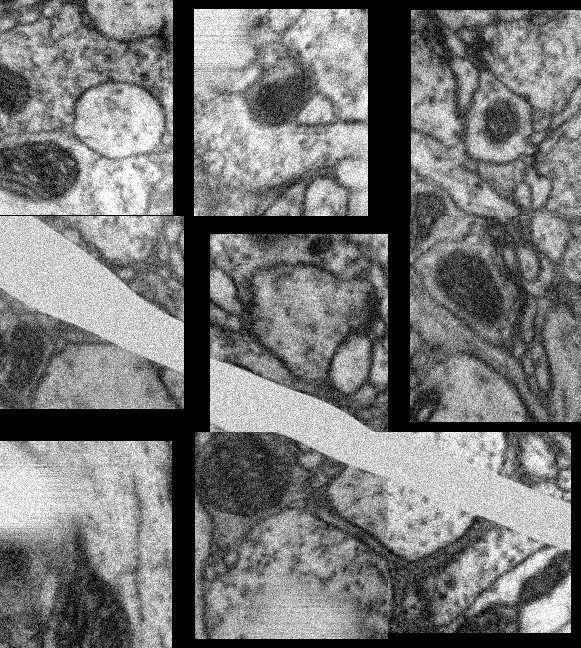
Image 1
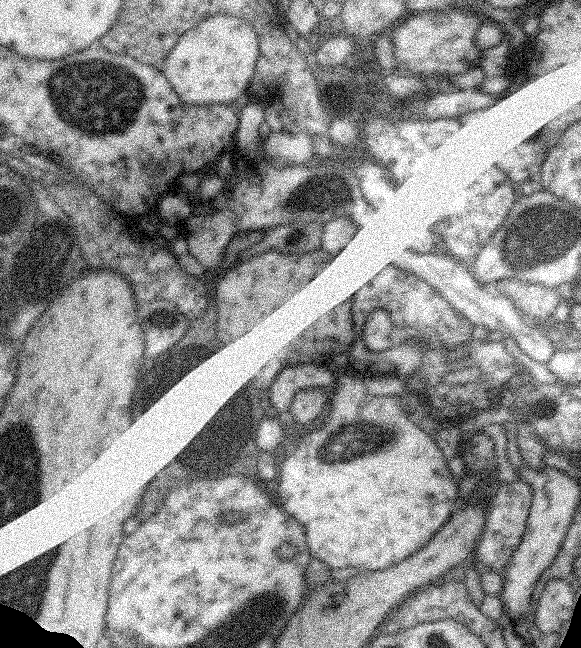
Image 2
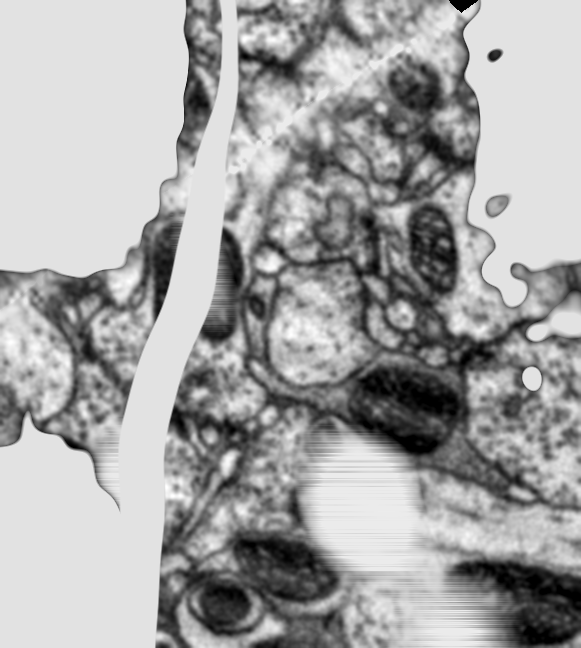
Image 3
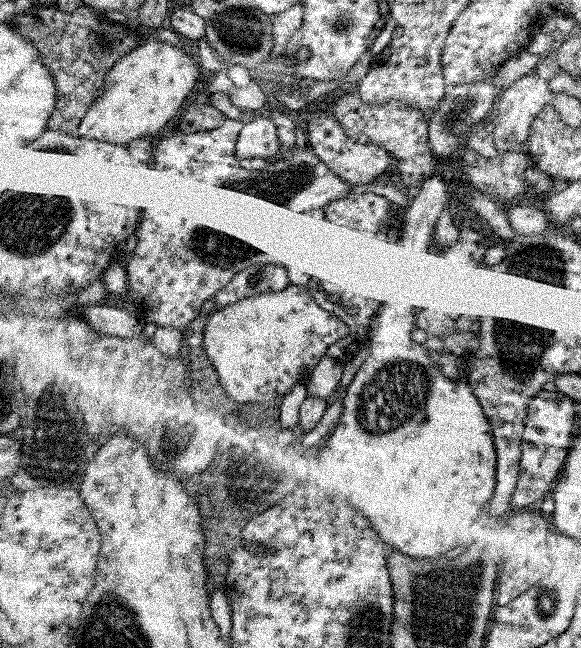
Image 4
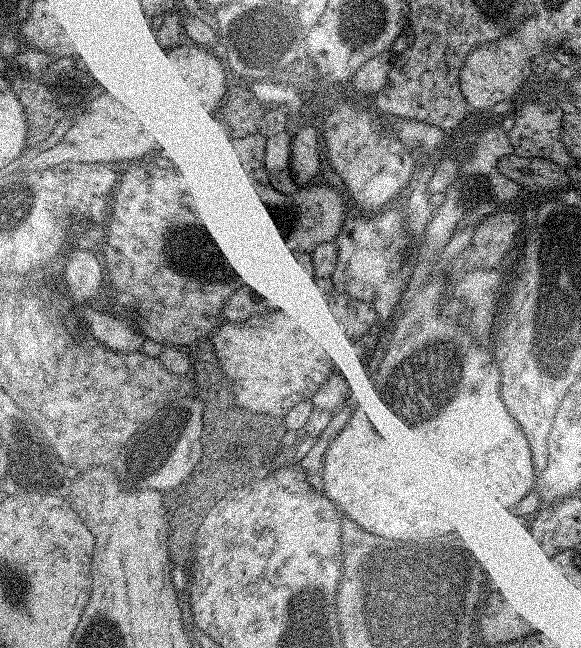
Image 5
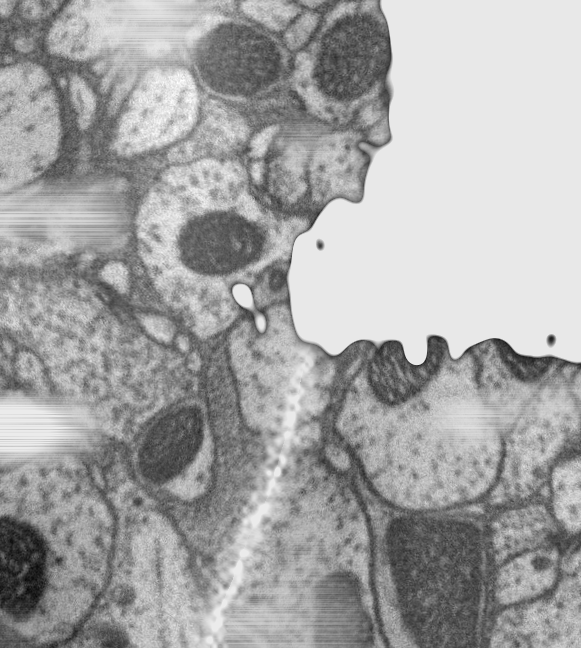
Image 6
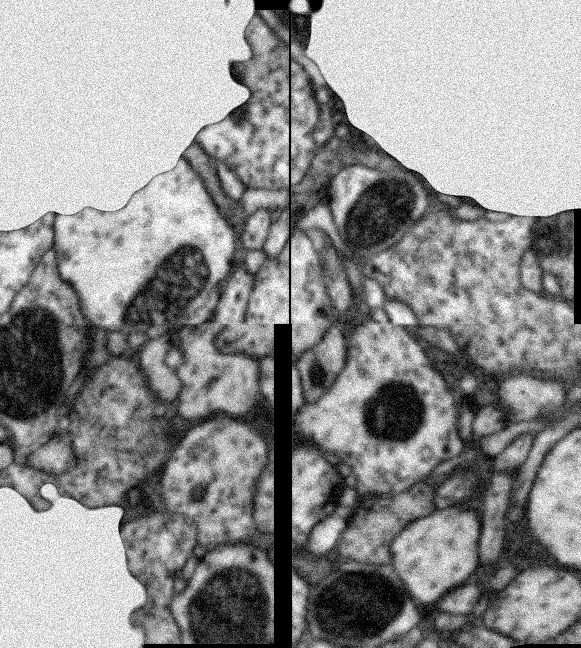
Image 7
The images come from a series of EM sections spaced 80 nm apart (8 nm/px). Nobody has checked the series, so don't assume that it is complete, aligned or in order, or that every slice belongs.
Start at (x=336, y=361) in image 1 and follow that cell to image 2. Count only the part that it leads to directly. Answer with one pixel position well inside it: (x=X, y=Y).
(x=285, y=390)

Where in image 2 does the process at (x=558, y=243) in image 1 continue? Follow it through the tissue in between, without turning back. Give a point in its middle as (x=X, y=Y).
(x=573, y=368)

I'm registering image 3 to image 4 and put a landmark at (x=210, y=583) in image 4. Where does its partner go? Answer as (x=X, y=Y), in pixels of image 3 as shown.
(x=498, y=494)

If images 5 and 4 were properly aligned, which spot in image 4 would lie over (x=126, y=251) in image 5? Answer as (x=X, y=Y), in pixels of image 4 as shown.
(x=144, y=257)

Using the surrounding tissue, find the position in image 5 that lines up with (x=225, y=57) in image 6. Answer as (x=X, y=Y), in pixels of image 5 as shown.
(x=255, y=35)

